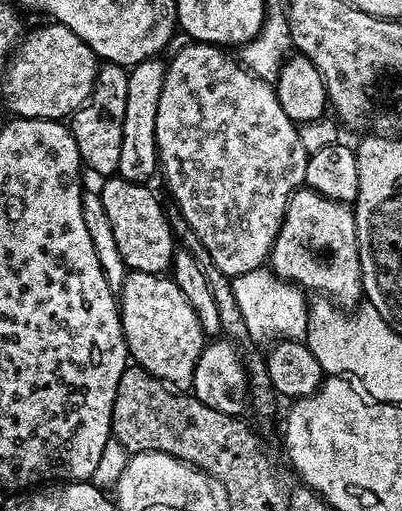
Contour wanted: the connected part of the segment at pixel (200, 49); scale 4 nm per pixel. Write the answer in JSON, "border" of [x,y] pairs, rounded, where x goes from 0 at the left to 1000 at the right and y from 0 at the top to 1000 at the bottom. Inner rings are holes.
{"border":[[[473,84],[458,88],[450,96],[438,98],[428,108],[430,114],[418,114],[410,131],[410,153],[405,155],[405,186],[396,186],[396,225],[386,225],[386,272],[391,274],[391,305],[396,309],[396,331],[405,341],[410,339],[410,354],[420,360],[420,378],[425,384],[440,391],[440,401],[445,407],[445,421],[455,429],[465,429],[465,436],[475,444],[475,452],[485,452],[485,460],[495,468],[495,476],[505,476],[505,483],[525,499],[525,507],[535,515],[535,523],[545,523],[545,530],[555,530],[575,546],[595,538],[609,538],[619,530],[634,530],[637,526],[652,524],[669,509],[669,493],[679,487],[679,477],[684,468],[694,460],[694,444],[704,436],[709,427],[709,415],[719,403],[719,393],[726,389],[731,378],[741,370],[759,362],[759,344],[764,342],[764,319],[769,317],[771,299],[754,288],[754,272],[749,270],[749,254],[741,247],[721,233],[714,225],[714,217],[704,217],[704,209],[694,202],[689,192],[687,172],[672,160],[657,159],[652,151],[634,149],[632,143],[619,141],[607,127],[600,125],[597,117],[587,110],[567,112],[562,98],[557,94],[542,92],[537,88],[512,88],[507,84]]]}

